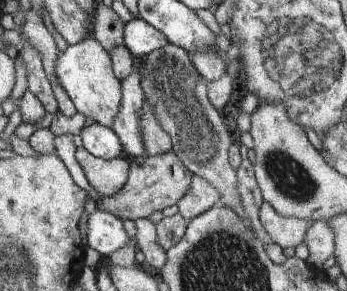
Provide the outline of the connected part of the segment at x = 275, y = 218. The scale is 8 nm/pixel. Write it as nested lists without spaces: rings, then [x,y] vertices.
[[[264,202],[259,211],[261,224],[272,241],[282,249],[296,247],[305,241],[311,223],[307,220],[282,216],[269,203]]]

